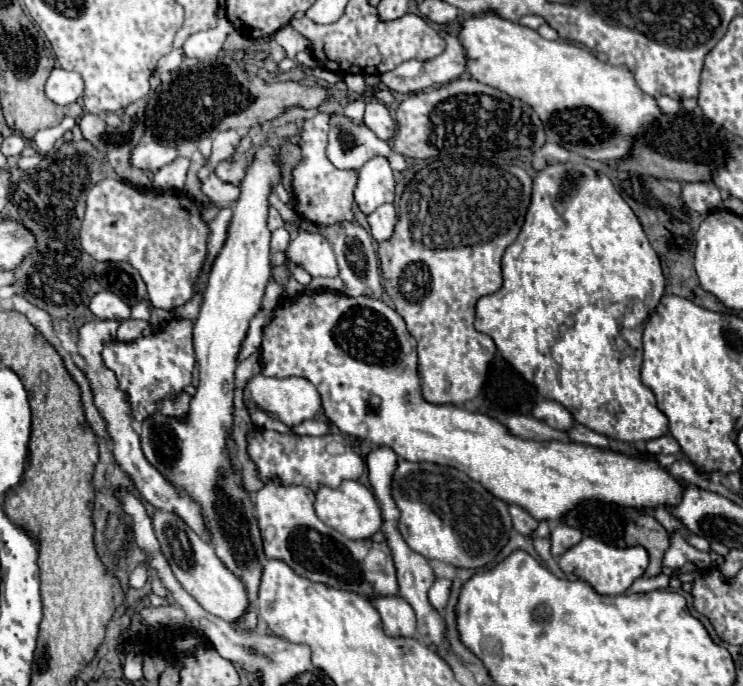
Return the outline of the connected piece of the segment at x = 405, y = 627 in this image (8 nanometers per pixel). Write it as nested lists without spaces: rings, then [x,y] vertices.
[[[386,596],[374,600],[374,606],[380,612],[384,632],[388,636],[414,636],[416,616],[406,600],[400,596]]]

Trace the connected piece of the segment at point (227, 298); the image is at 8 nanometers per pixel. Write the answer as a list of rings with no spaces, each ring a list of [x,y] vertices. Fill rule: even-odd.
[[[260,146],[254,152],[254,156],[246,168],[246,174],[238,186],[240,196],[234,202],[232,224],[228,226],[228,240],[224,242],[224,248],[218,252],[218,256],[212,264],[210,280],[208,280],[204,300],[202,300],[202,308],[200,308],[198,318],[194,320],[194,350],[196,350],[196,360],[198,360],[198,370],[200,370],[200,384],[198,384],[196,396],[190,402],[188,418],[184,422],[178,422],[176,418],[168,418],[168,416],[162,416],[160,412],[156,412],[142,422],[142,436],[140,436],[142,450],[144,450],[146,458],[150,460],[150,464],[154,464],[172,484],[176,484],[180,490],[186,490],[196,502],[202,504],[202,510],[204,510],[204,516],[206,516],[206,522],[210,528],[210,536],[212,536],[212,546],[214,546],[218,558],[226,564],[228,570],[232,570],[236,576],[240,576],[242,582],[246,584],[246,592],[248,592],[248,598],[252,604],[236,626],[238,630],[246,630],[246,632],[254,630],[258,624],[254,602],[258,596],[258,584],[260,584],[262,566],[264,566],[266,556],[262,550],[262,538],[260,538],[258,522],[254,518],[252,498],[242,488],[242,478],[232,472],[230,460],[224,452],[226,434],[232,430],[232,394],[234,394],[234,390],[226,390],[226,384],[234,388],[236,356],[238,356],[240,344],[246,336],[250,320],[262,308],[262,296],[264,296],[266,284],[270,280],[270,230],[266,226],[268,208],[270,208],[268,196],[274,192],[274,186],[280,182],[280,178],[282,178],[280,158],[278,158],[276,150],[272,146]]]

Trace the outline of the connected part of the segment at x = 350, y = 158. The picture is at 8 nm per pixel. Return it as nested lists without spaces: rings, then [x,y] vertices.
[[[334,112],[334,114],[330,114],[328,126],[330,126],[330,130],[328,130],[326,156],[328,156],[328,160],[330,160],[336,168],[358,172],[368,160],[372,160],[372,158],[376,158],[376,156],[384,156],[384,158],[390,162],[392,170],[400,170],[400,172],[402,172],[402,170],[406,168],[404,158],[402,158],[398,152],[394,152],[392,146],[390,146],[386,140],[380,140],[366,124],[356,124],[352,118],[344,116],[342,112]]]

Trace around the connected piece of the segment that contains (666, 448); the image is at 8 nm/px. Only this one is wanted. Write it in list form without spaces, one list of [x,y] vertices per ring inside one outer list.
[[[666,434],[666,436],[660,436],[660,438],[646,442],[646,450],[650,454],[678,454],[680,444],[670,434]]]

